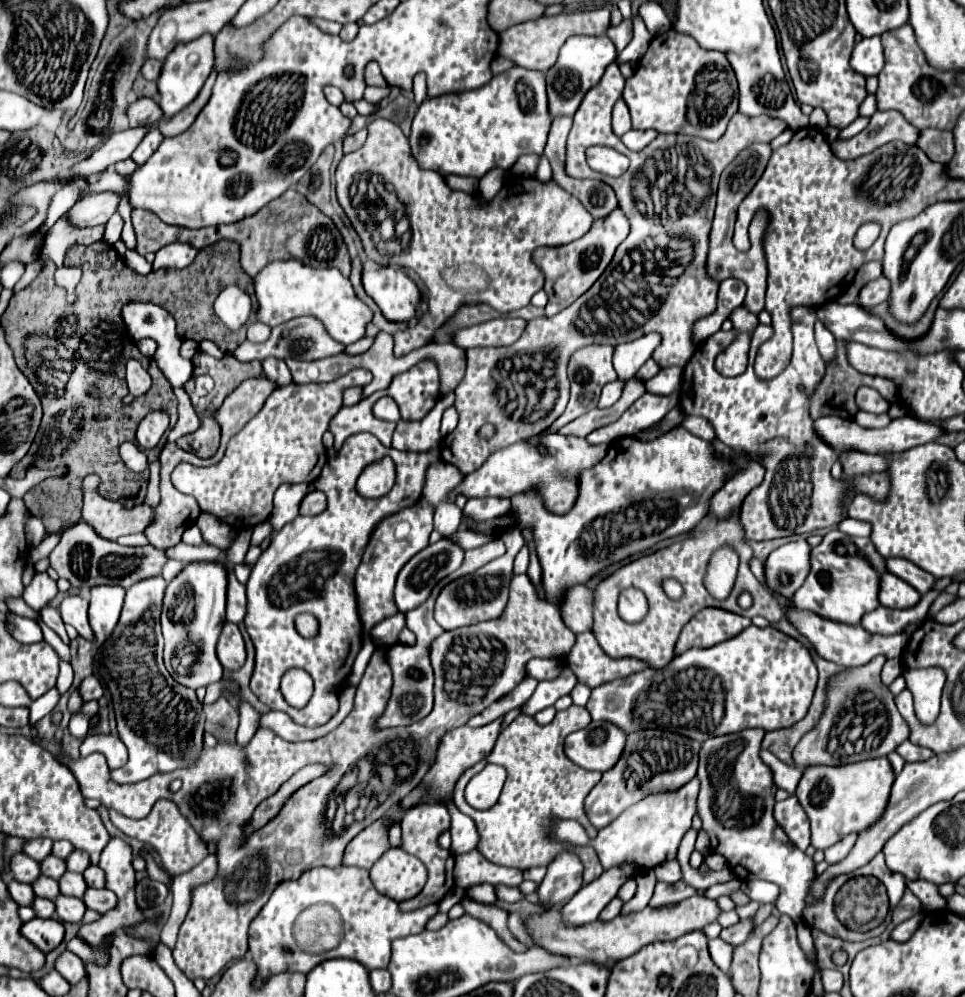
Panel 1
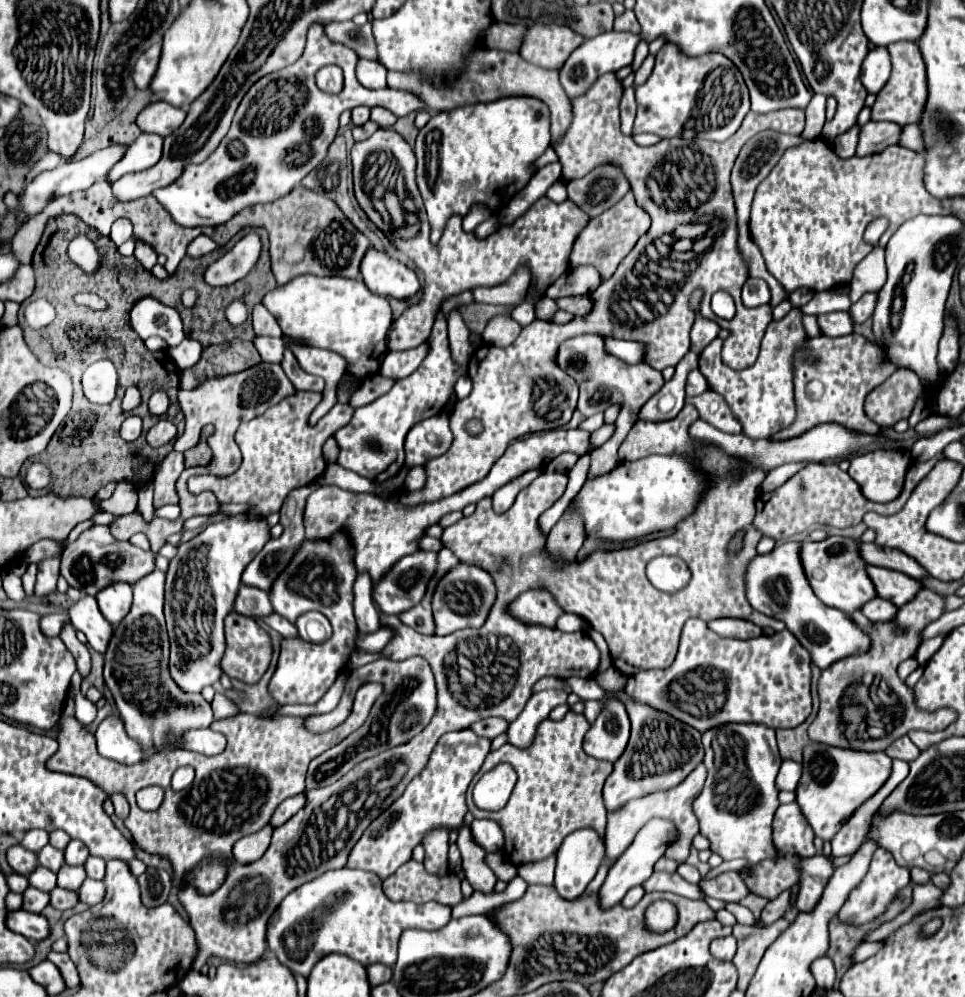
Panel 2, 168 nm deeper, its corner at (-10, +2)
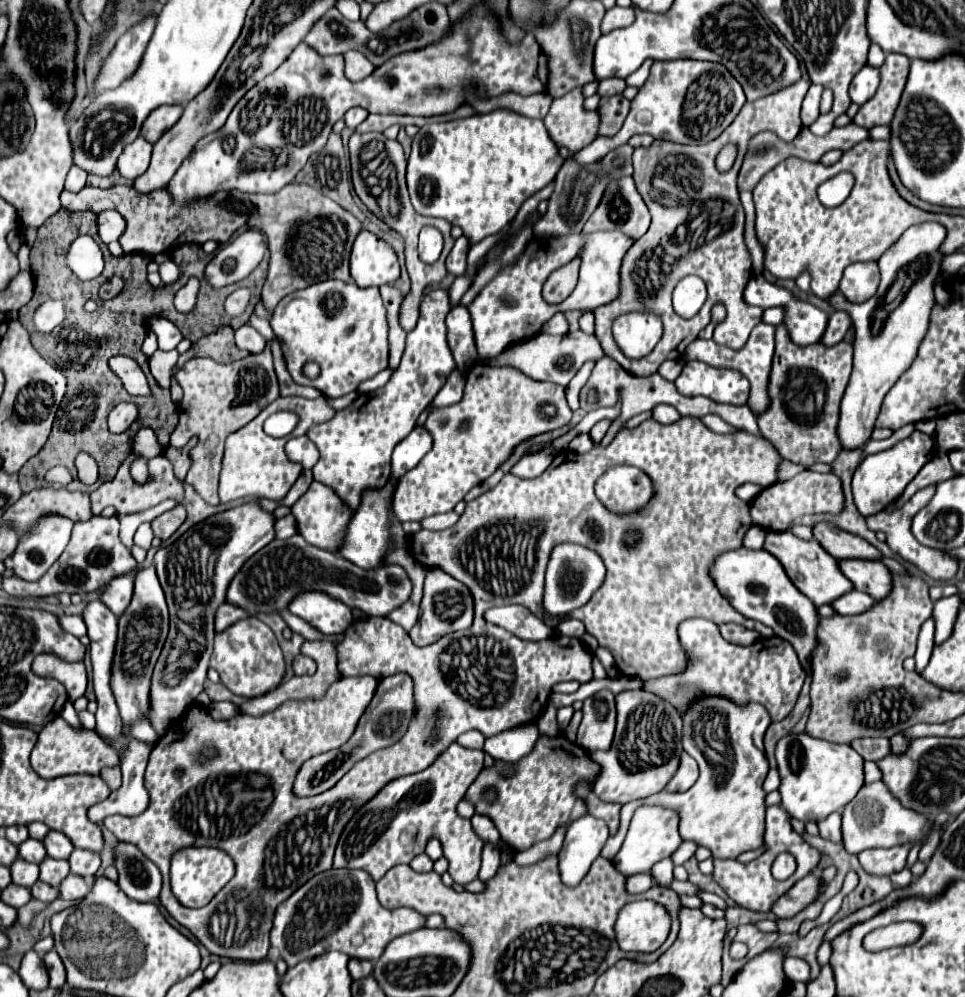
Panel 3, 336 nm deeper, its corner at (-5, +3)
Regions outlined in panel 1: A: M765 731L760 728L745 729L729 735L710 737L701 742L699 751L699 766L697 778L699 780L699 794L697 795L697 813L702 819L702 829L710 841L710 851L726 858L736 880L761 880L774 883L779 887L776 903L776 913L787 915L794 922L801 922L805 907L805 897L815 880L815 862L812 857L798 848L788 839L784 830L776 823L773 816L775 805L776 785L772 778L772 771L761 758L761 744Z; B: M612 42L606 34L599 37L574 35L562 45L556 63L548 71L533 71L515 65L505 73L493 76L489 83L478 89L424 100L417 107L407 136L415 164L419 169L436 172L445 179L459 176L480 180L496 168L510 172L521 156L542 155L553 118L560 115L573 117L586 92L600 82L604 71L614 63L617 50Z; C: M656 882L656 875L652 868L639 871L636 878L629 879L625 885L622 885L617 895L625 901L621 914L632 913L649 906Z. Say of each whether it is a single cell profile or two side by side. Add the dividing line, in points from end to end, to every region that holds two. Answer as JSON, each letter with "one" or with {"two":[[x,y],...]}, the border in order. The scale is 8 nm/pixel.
{"A":"one","B":{"two":[[545,72],[544,84],[546,86],[548,112],[552,118]]},"C":{"two":[[635,878],[636,890],[633,897],[625,902]]}}

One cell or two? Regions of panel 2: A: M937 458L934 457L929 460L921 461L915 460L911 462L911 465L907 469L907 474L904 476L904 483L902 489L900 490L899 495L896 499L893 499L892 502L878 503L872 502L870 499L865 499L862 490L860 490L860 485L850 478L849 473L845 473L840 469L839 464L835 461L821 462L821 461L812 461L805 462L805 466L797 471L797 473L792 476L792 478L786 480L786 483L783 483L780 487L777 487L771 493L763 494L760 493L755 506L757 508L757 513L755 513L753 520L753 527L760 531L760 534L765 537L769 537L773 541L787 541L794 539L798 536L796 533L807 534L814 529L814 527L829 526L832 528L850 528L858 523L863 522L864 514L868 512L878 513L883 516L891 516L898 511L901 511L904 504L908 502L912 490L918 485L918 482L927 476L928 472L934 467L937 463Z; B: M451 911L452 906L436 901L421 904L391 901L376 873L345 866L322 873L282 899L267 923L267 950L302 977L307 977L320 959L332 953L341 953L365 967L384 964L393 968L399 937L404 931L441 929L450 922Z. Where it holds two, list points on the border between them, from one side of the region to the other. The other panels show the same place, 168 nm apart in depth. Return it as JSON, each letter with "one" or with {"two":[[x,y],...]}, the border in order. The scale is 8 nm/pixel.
{"A":"one","B":"one"}

